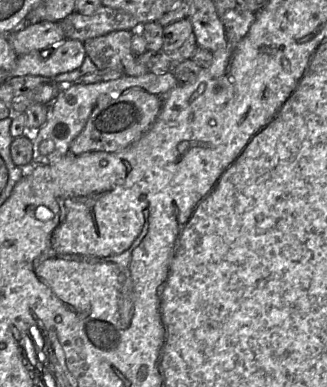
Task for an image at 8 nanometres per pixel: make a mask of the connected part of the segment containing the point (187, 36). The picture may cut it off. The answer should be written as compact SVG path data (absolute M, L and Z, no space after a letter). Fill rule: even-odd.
M188 18L163 27L162 52L174 64L192 59L197 48L196 36Z

